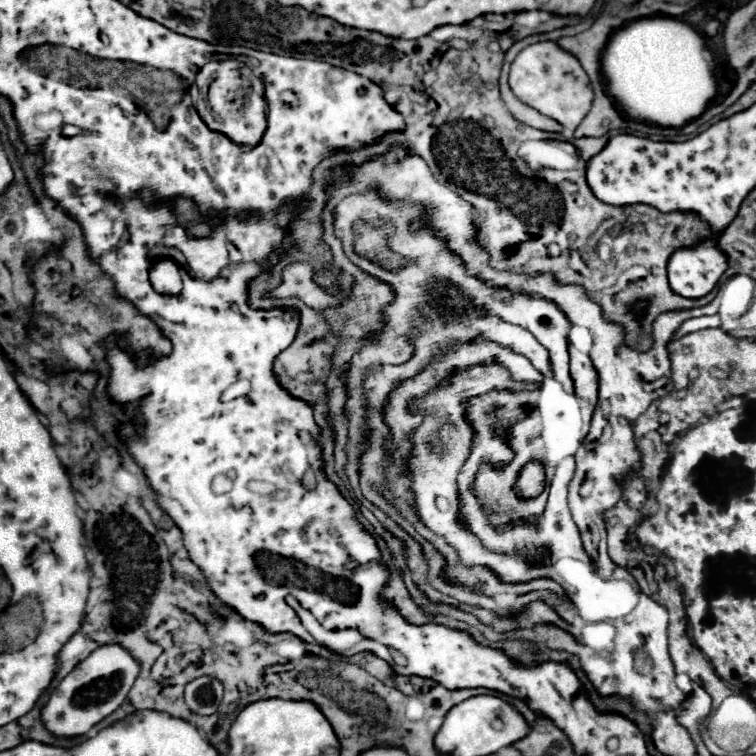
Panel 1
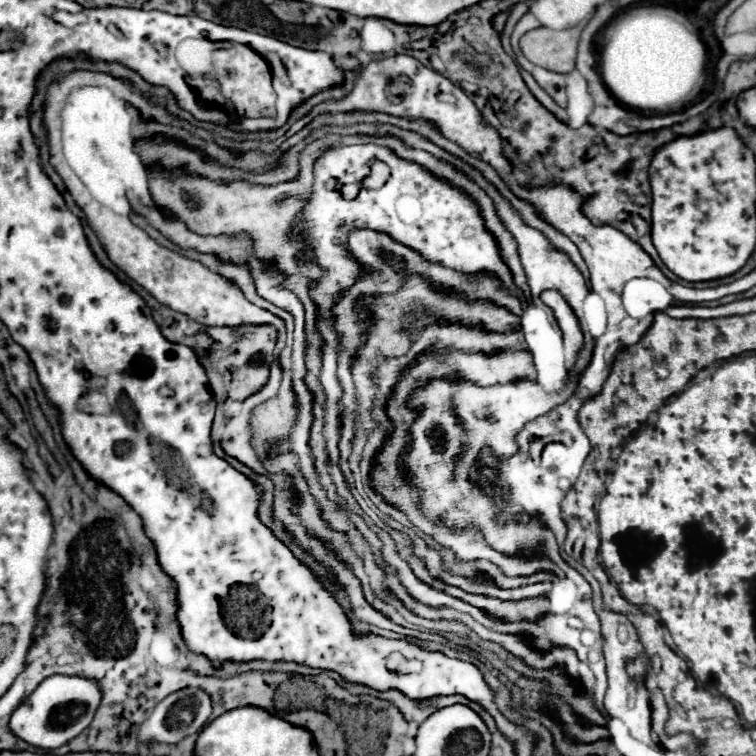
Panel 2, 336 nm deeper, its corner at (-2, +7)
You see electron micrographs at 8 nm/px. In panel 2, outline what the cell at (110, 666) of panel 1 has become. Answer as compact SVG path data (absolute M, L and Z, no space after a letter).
M52 675L44 679L22 705L18 705L18 709L10 717L8 727L18 739L38 749L58 749L90 725L100 699L102 693L94 679Z

